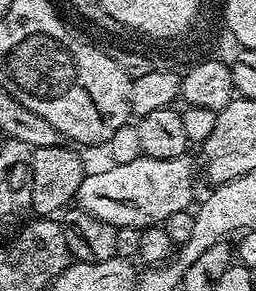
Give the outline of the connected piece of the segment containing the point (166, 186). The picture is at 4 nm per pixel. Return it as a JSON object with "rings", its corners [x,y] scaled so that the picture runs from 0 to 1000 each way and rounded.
{"rings":[[[742,533],[617,550],[555,536],[535,557],[488,557],[484,564],[434,564],[391,591],[328,601],[301,677],[305,711],[324,715],[348,735],[395,749],[402,763],[426,763],[449,784],[539,784],[547,790],[590,773],[633,773],[660,735],[734,725],[766,698],[762,674],[762,564]]]}

